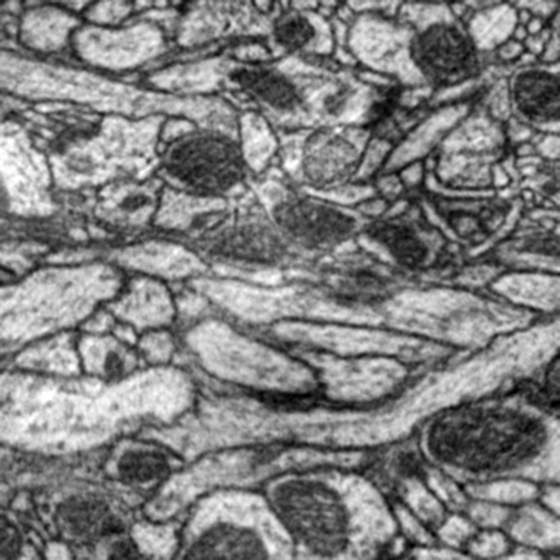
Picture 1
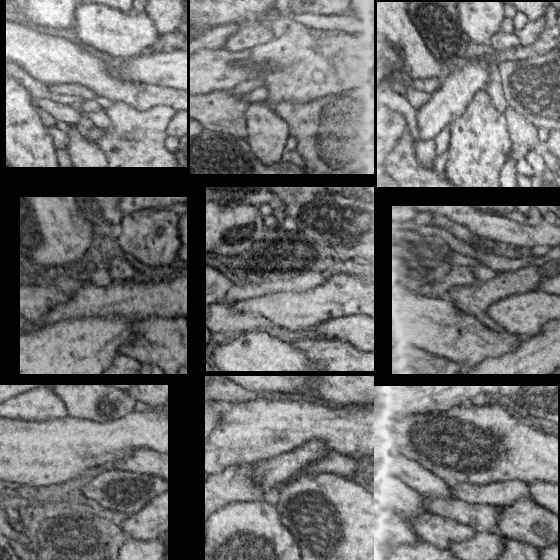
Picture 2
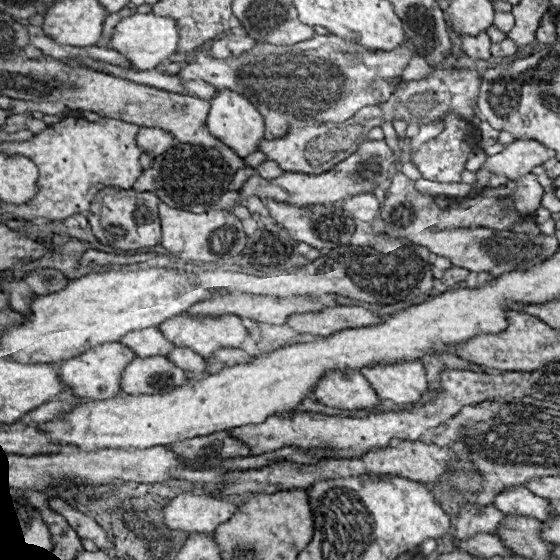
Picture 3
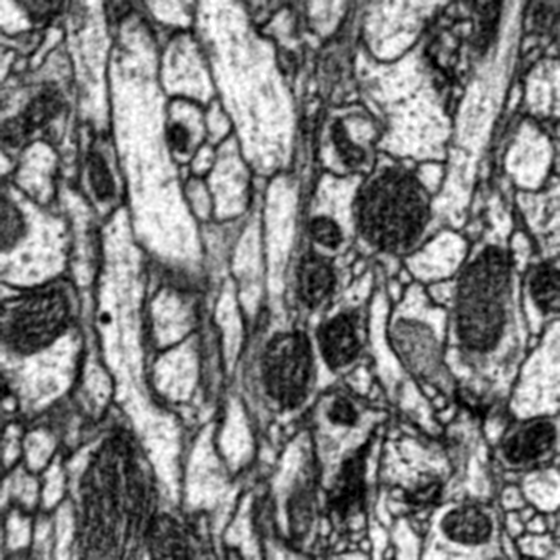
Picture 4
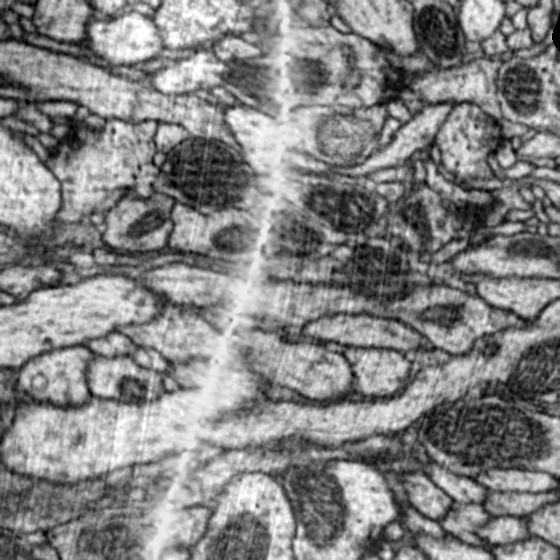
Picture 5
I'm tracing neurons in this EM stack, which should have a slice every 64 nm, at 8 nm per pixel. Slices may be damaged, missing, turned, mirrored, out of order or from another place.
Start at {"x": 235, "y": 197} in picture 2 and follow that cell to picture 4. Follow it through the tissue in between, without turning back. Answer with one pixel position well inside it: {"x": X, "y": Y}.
{"x": 391, "y": 210}

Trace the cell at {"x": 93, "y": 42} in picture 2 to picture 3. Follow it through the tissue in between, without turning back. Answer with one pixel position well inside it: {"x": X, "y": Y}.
{"x": 146, "y": 40}

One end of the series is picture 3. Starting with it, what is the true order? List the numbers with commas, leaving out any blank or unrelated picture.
3, 4, 5, 1, 2

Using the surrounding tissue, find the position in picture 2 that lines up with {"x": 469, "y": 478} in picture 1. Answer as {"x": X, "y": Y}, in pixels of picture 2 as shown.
{"x": 466, "y": 483}

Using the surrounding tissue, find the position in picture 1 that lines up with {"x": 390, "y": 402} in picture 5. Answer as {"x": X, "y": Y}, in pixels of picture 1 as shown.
{"x": 392, "y": 411}

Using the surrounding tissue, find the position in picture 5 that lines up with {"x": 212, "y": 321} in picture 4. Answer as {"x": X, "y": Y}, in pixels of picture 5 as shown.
{"x": 344, "y": 343}

